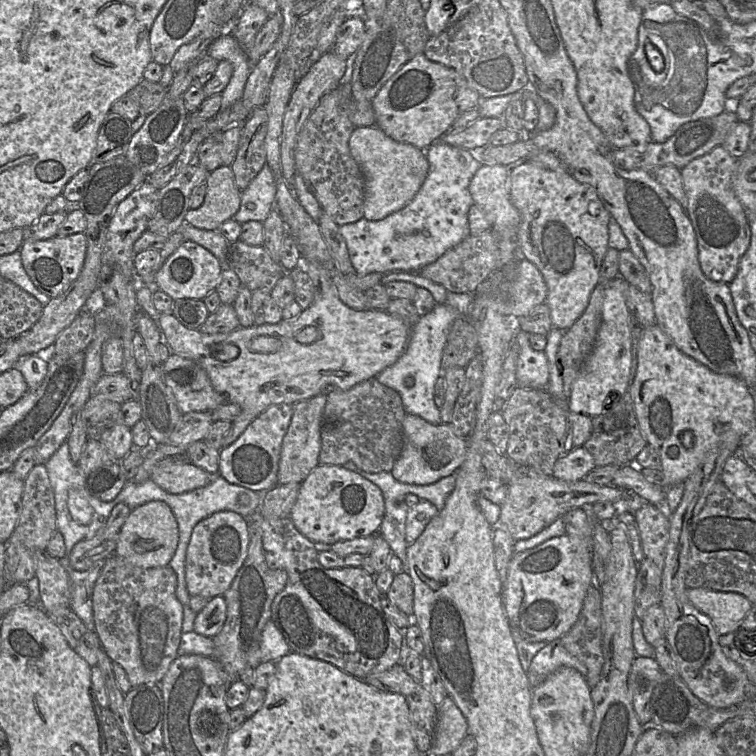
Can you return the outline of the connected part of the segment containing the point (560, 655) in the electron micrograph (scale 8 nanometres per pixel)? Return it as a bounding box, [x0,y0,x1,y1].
[526,641,587,688]

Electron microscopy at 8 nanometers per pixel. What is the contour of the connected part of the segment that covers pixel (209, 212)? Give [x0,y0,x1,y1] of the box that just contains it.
[185,166,242,230]

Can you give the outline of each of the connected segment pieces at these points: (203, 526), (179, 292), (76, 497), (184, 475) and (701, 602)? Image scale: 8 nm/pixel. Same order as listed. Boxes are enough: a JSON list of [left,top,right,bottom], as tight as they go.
[[185,511,249,599],[154,240,223,300],[45,441,118,555],[150,460,212,494],[687,587,752,636]]

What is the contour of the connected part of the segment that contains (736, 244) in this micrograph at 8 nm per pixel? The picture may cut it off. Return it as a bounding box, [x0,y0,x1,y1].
[681,146,751,284]

